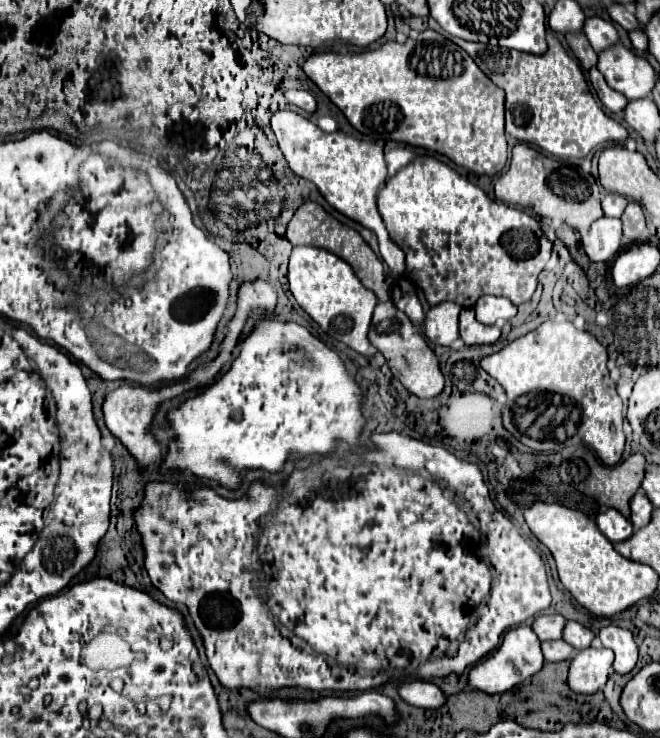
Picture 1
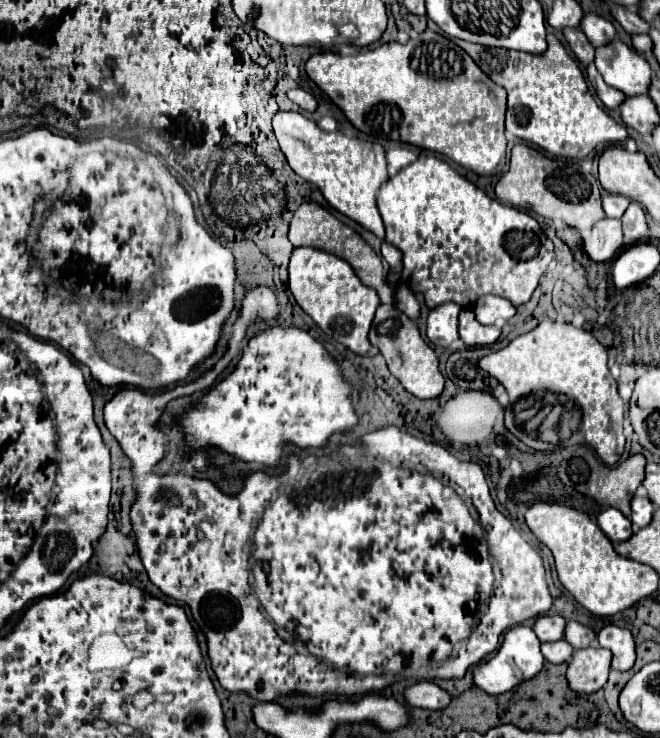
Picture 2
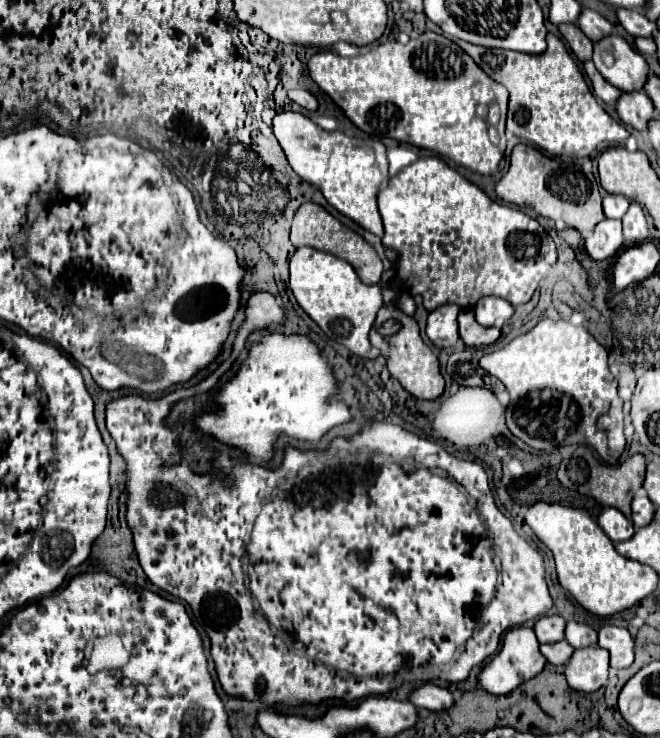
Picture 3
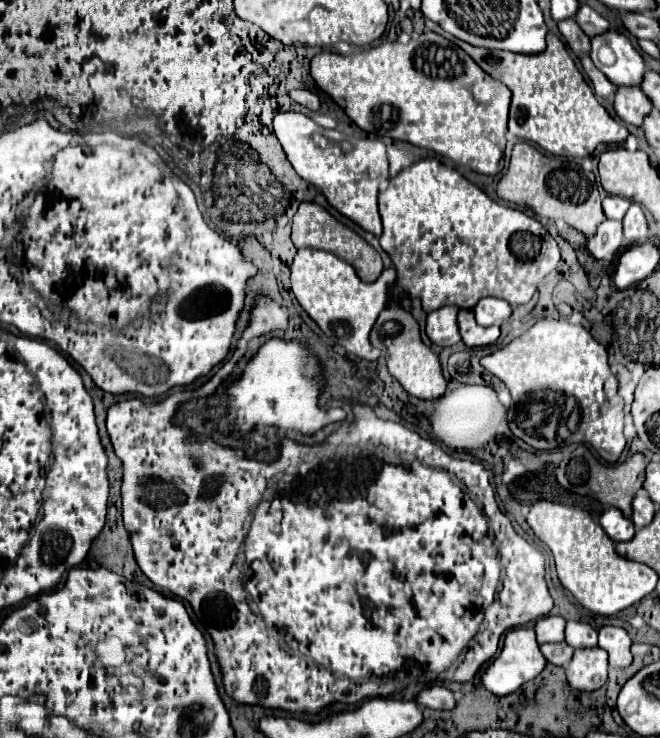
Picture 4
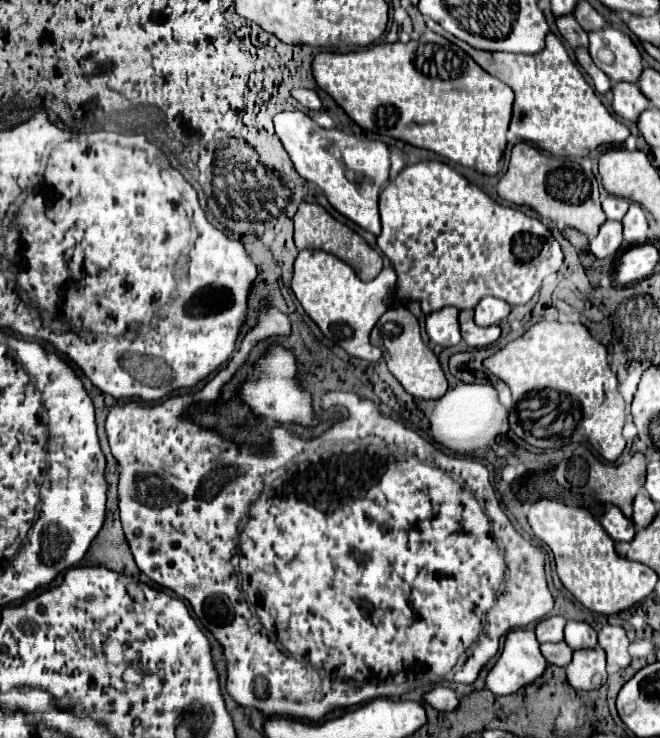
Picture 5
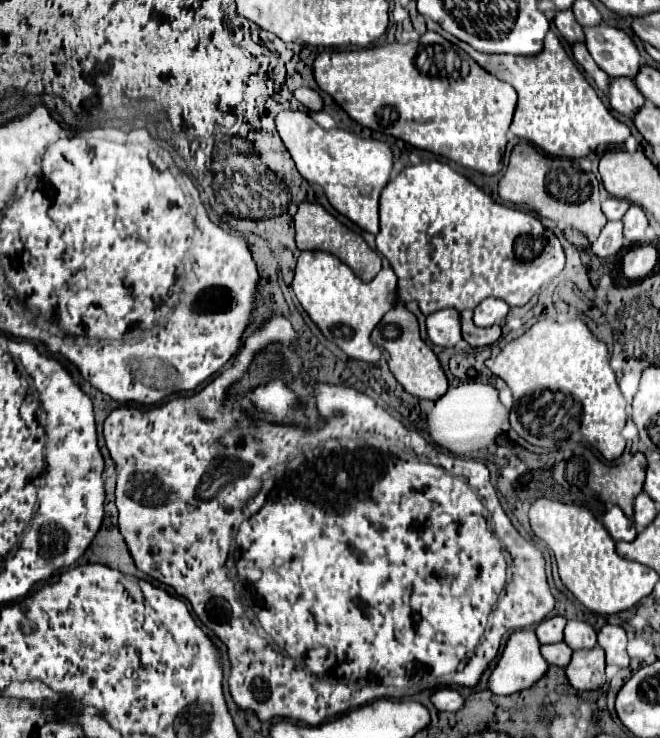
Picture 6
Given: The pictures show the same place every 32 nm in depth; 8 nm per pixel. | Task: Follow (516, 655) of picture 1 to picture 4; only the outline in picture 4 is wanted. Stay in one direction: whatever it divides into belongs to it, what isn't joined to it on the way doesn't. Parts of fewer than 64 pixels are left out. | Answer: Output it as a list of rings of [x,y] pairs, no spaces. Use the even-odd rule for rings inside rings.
[[[514,628],[510,632],[506,632],[504,644],[502,644],[502,652],[498,654],[498,658],[486,668],[486,672],[482,674],[482,684],[486,690],[490,690],[496,696],[506,696],[512,694],[514,690],[518,690],[524,682],[534,680],[546,666],[546,660],[538,648],[536,642],[536,634],[532,628]]]

